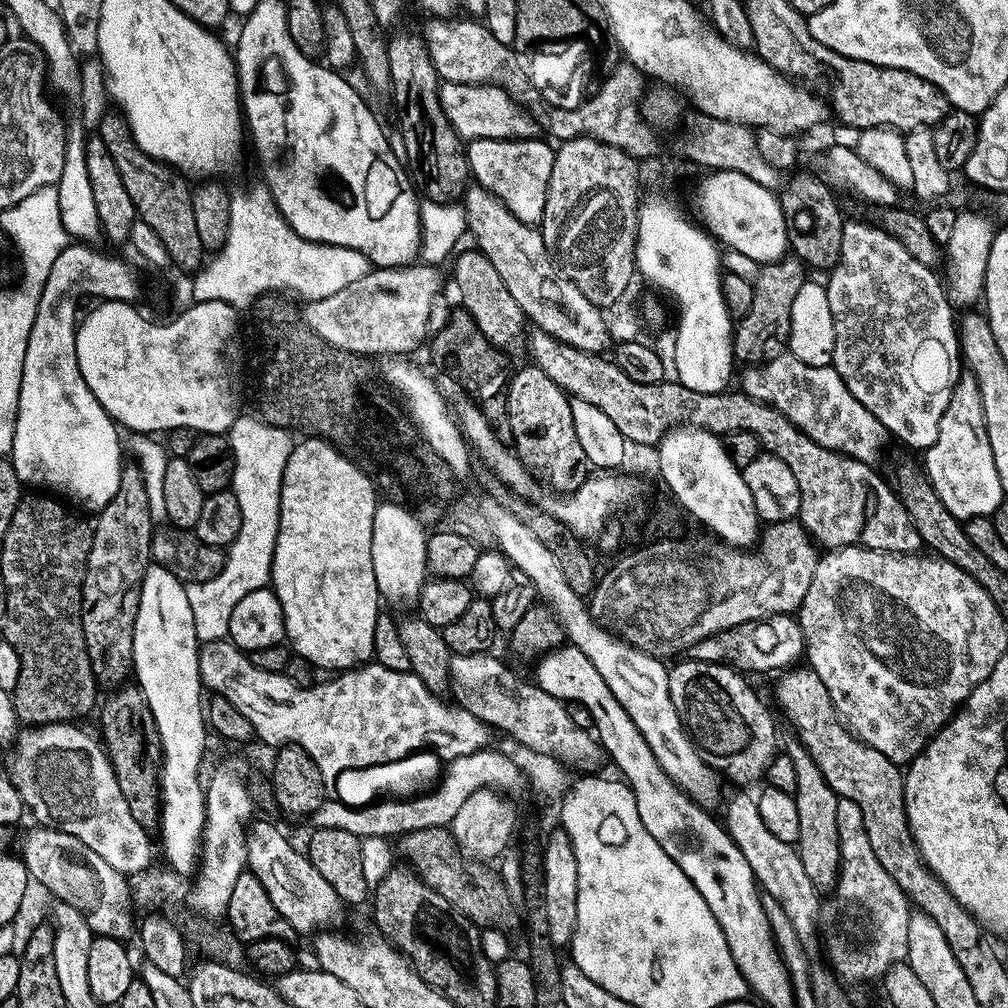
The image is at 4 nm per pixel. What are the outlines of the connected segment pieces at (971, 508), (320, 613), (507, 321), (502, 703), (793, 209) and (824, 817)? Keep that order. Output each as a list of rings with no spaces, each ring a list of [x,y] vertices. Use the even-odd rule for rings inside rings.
[[[961,375],[960,381],[954,386],[954,394],[950,398],[950,406],[946,406],[946,414],[942,414],[942,422],[938,426],[938,438],[926,449],[923,456],[923,471],[927,473],[929,482],[932,483],[942,504],[946,506],[946,510],[948,510],[956,520],[963,522],[975,516],[991,516],[994,510],[998,510],[1000,504],[1005,503],[1006,494],[1002,490],[1002,482],[998,482],[998,470],[994,467],[994,454],[990,454],[990,438],[986,436],[986,418],[982,414],[982,394],[978,394],[978,382],[972,375]]]
[[[304,438],[293,447],[290,458],[286,462],[286,470],[282,474],[282,490],[280,491],[280,513],[278,514],[278,538],[274,542],[274,558],[272,559],[272,578],[270,587],[276,593],[284,615],[284,631],[287,643],[295,655],[306,658],[313,666],[333,670],[347,670],[363,666],[373,659],[374,626],[376,619],[382,614],[382,597],[374,578],[374,562],[370,558],[370,538],[374,530],[374,514],[378,503],[378,489],[369,477],[352,460],[349,460],[340,449],[329,440]]]
[[[479,250],[471,251],[457,251],[451,261],[451,264],[453,263],[452,280],[456,283],[457,290],[460,291],[459,303],[470,314],[470,318],[478,322],[478,330],[482,330],[482,334],[490,338],[495,348],[508,350],[511,344],[516,344],[519,340],[521,343],[525,335],[525,314],[518,306],[518,302],[514,302],[510,290],[506,290],[506,282],[502,282],[498,270],[494,270],[490,258],[486,258],[486,254],[482,254]]]
[[[490,652],[449,657],[448,675],[455,703],[469,710],[484,724],[500,729],[538,754],[552,755],[554,759],[580,774],[592,774],[600,763],[605,763],[604,749],[596,736],[569,716],[567,705],[548,694],[536,683],[520,680],[516,673]]]
[[[799,172],[792,174],[797,176],[789,175],[778,192],[782,218],[786,222],[788,247],[791,255],[801,260],[809,269],[831,270],[840,261],[842,254],[842,230],[846,216],[840,213],[840,204],[836,201],[837,193],[833,189],[818,176]]]
[[[792,738],[786,747],[786,753],[794,762],[795,781],[797,790],[795,793],[798,806],[798,838],[795,849],[802,858],[802,866],[814,882],[817,889],[828,890],[835,885],[840,873],[840,847],[838,846],[838,802],[840,797],[822,778],[822,770],[818,770],[818,762],[810,758],[806,746],[799,740]],[[825,888],[825,889],[824,889]]]

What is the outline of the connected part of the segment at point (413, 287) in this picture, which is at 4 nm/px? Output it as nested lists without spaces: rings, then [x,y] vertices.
[[[416,262],[403,268],[372,268],[362,278],[350,282],[345,289],[330,294],[327,298],[307,301],[301,311],[301,319],[327,344],[344,349],[359,356],[382,354],[381,356],[406,356],[412,353],[429,335],[430,306],[439,297],[442,278],[437,265]]]

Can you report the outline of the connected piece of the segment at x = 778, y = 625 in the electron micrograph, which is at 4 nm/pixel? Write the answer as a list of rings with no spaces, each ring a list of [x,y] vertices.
[[[765,615],[758,620],[750,620],[720,635],[702,638],[696,645],[686,649],[687,659],[701,660],[711,664],[735,665],[741,673],[772,672],[779,673],[799,665],[805,659],[804,635],[799,619],[792,616]]]

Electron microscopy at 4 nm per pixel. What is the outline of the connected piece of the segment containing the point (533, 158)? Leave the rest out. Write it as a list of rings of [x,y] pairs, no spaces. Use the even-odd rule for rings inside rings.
[[[482,138],[466,144],[468,170],[471,179],[490,194],[494,194],[514,218],[523,224],[543,225],[546,210],[546,194],[550,186],[550,170],[554,170],[556,157],[553,145],[541,138],[530,140],[495,140]]]

